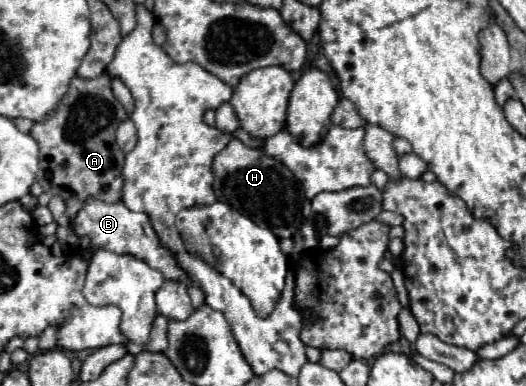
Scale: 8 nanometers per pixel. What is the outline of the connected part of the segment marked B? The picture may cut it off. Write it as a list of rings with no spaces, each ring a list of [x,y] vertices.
[[[54,196],[50,200],[48,208],[52,210],[52,216],[54,216],[54,220],[60,226],[64,226],[64,228],[72,226],[78,236],[88,236],[92,240],[94,248],[106,248],[110,252],[132,254],[132,256],[138,256],[140,260],[146,260],[152,268],[160,270],[164,274],[164,278],[186,282],[188,288],[190,288],[190,298],[192,298],[194,308],[198,308],[198,306],[204,304],[204,292],[200,288],[192,286],[190,278],[176,266],[174,258],[170,256],[170,252],[160,246],[160,240],[158,240],[158,236],[156,236],[156,232],[154,232],[154,228],[152,228],[152,224],[150,224],[150,220],[148,220],[146,214],[130,212],[122,202],[118,202],[118,204],[106,204],[102,200],[94,200],[92,196],[90,196],[90,200],[86,200],[86,204],[78,210],[78,214],[72,220],[66,216],[66,204],[64,204],[64,200],[60,196]]]

